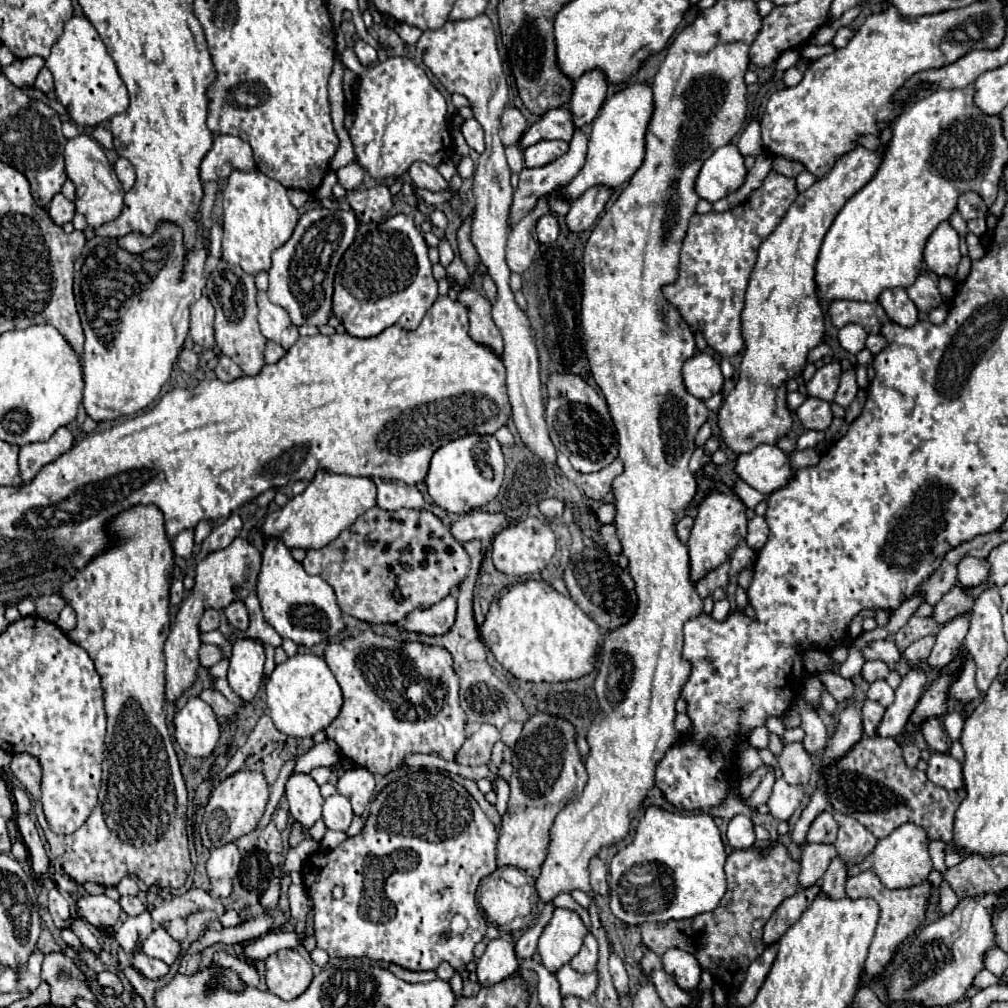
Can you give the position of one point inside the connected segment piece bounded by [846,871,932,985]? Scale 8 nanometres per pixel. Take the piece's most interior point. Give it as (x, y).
(902, 911)

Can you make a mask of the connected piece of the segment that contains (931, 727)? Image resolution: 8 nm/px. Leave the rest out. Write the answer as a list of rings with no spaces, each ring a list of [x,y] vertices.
[[[928,719],[920,725],[920,733],[924,735],[926,743],[936,751],[936,753],[948,753],[950,743],[948,743],[948,735],[946,731],[940,727],[938,719]]]

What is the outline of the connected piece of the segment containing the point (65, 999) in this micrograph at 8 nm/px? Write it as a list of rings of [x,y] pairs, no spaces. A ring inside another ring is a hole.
[[[60,951],[46,953],[40,977],[50,985],[50,1003],[56,1007],[72,1007],[76,999],[94,999],[80,961],[70,955]]]

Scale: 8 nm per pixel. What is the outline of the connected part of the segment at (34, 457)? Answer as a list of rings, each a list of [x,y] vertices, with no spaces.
[[[60,427],[48,441],[44,443],[28,443],[20,447],[18,467],[22,473],[22,481],[28,483],[36,477],[36,473],[50,461],[58,459],[64,451],[72,447],[72,433],[66,427]]]

